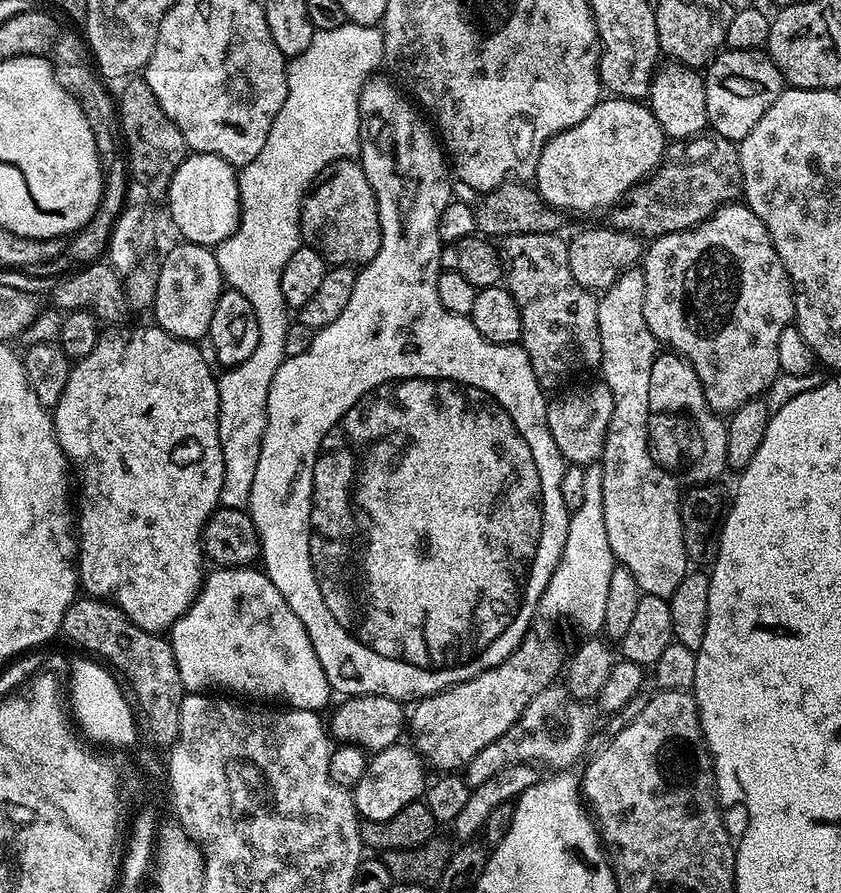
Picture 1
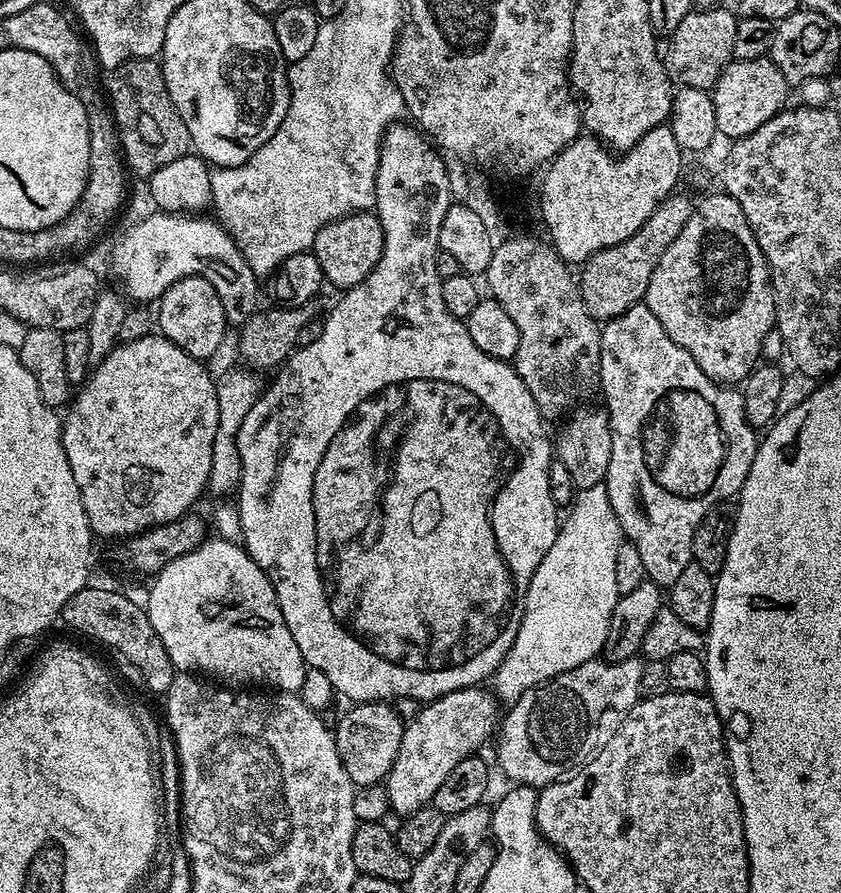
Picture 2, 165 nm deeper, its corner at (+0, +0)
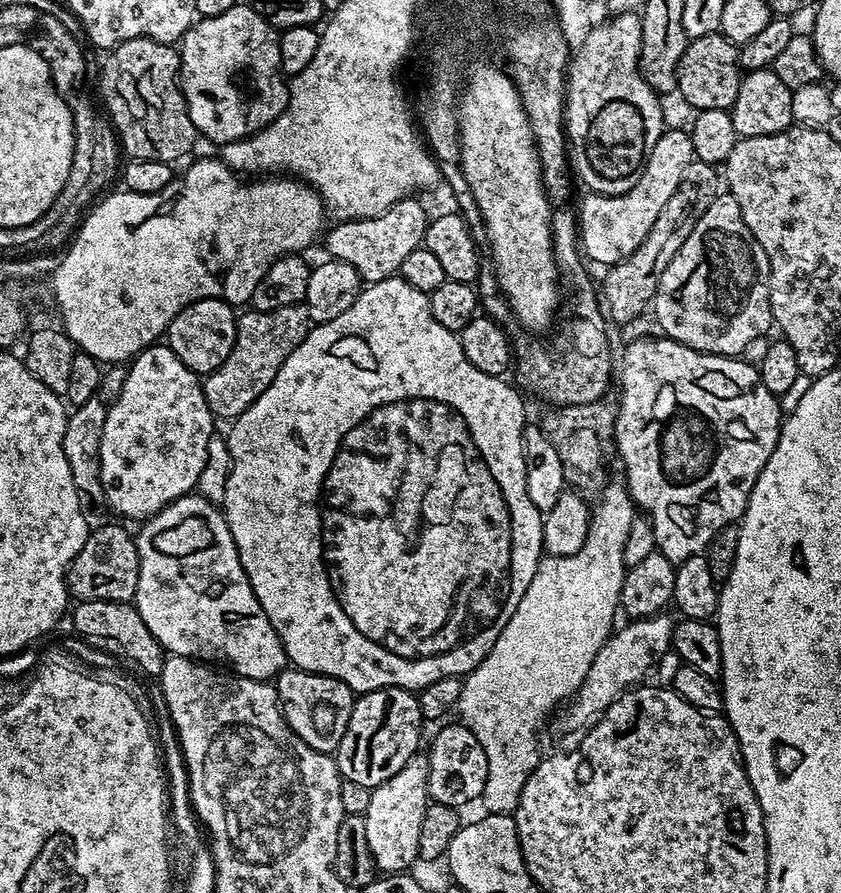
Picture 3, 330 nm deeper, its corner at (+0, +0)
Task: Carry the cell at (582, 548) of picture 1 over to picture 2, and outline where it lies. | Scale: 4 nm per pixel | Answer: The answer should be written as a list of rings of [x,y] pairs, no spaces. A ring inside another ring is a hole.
[[[607,483],[577,491],[567,512],[568,517],[565,515],[561,519],[554,546],[550,546],[546,558],[542,558],[542,566],[534,570],[534,578],[530,578],[528,591],[523,593],[524,613],[520,619],[518,634],[511,637],[507,645],[508,653],[496,668],[494,692],[501,701],[516,700],[526,689],[545,684],[555,676],[582,666],[582,662],[595,660],[604,651],[610,616],[620,597],[618,581],[614,578],[614,565],[618,546],[622,542],[620,523],[614,514],[614,506],[610,506]]]

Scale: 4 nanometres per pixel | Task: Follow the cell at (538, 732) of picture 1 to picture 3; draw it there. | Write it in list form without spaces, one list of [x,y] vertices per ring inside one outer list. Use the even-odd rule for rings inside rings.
[[[659,614],[648,619],[633,619],[626,623],[628,625],[625,628],[617,627],[598,650],[575,696],[555,713],[557,734],[568,736],[571,732],[583,733],[585,729],[604,717],[604,711],[622,693],[627,692],[629,688],[637,687],[643,681],[640,679],[655,666],[656,659],[659,656],[669,655],[673,623],[673,617],[668,617],[668,614]]]

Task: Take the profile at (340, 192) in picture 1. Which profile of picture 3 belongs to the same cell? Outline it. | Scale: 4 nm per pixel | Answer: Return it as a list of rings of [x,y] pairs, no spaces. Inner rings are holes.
[[[419,199],[399,200],[397,204],[390,206],[390,210],[374,218],[340,220],[333,228],[331,225],[322,240],[322,244],[328,247],[327,255],[352,266],[365,285],[377,284],[397,275],[403,260],[410,255],[410,250],[423,245],[424,232],[428,228],[429,213],[424,213],[423,206],[416,200]]]

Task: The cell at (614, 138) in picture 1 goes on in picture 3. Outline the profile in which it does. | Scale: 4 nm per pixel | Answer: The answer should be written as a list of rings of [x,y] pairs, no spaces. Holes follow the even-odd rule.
[[[669,127],[654,142],[654,150],[650,150],[650,158],[642,170],[642,178],[628,192],[617,196],[602,196],[599,194],[585,195],[585,200],[578,204],[578,231],[580,246],[593,265],[611,266],[622,262],[650,234],[658,214],[662,214],[662,206],[670,202],[674,190],[682,182],[686,170],[694,159],[692,137],[687,131]]]

